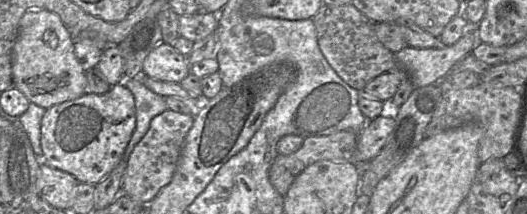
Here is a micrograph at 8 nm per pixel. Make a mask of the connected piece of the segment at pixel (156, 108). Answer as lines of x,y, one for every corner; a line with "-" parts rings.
139,77
125,79
122,83
132,92
136,109
136,127
123,156
128,160
134,147
147,133
151,120
166,111
168,106
165,97
148,89

